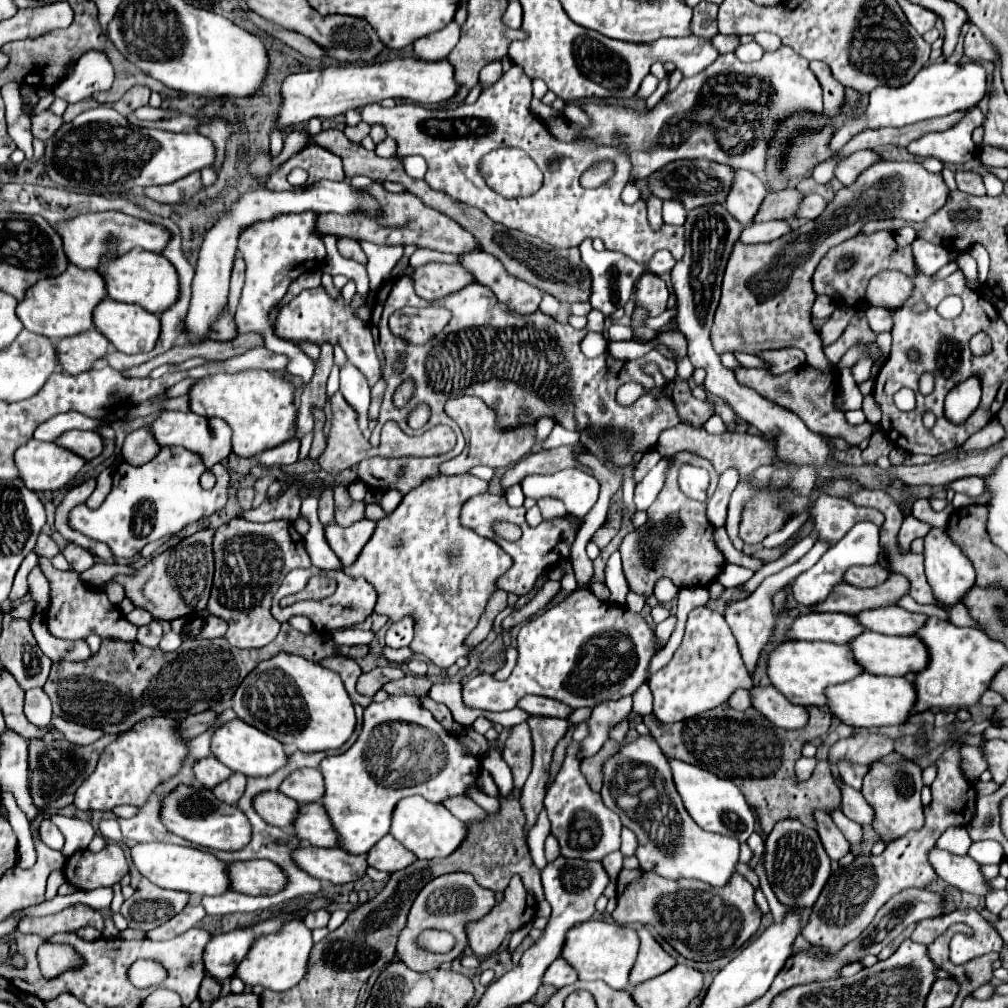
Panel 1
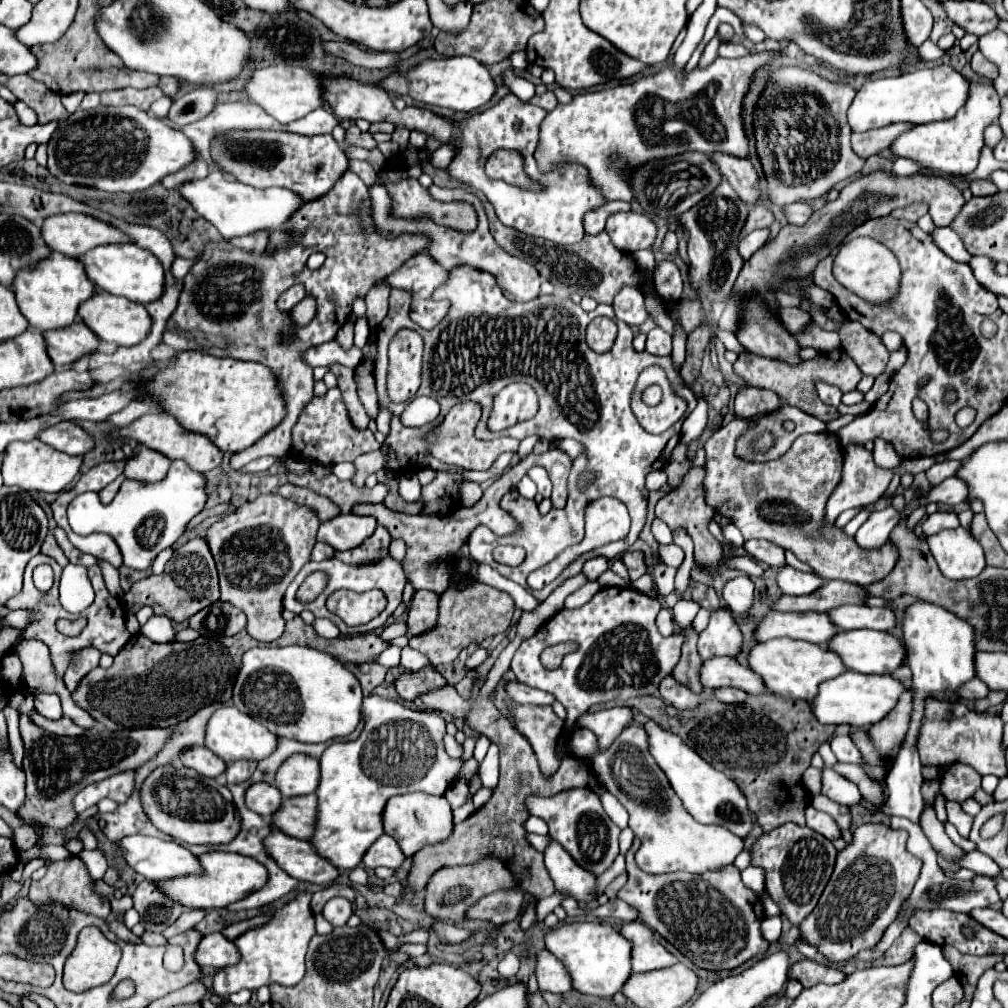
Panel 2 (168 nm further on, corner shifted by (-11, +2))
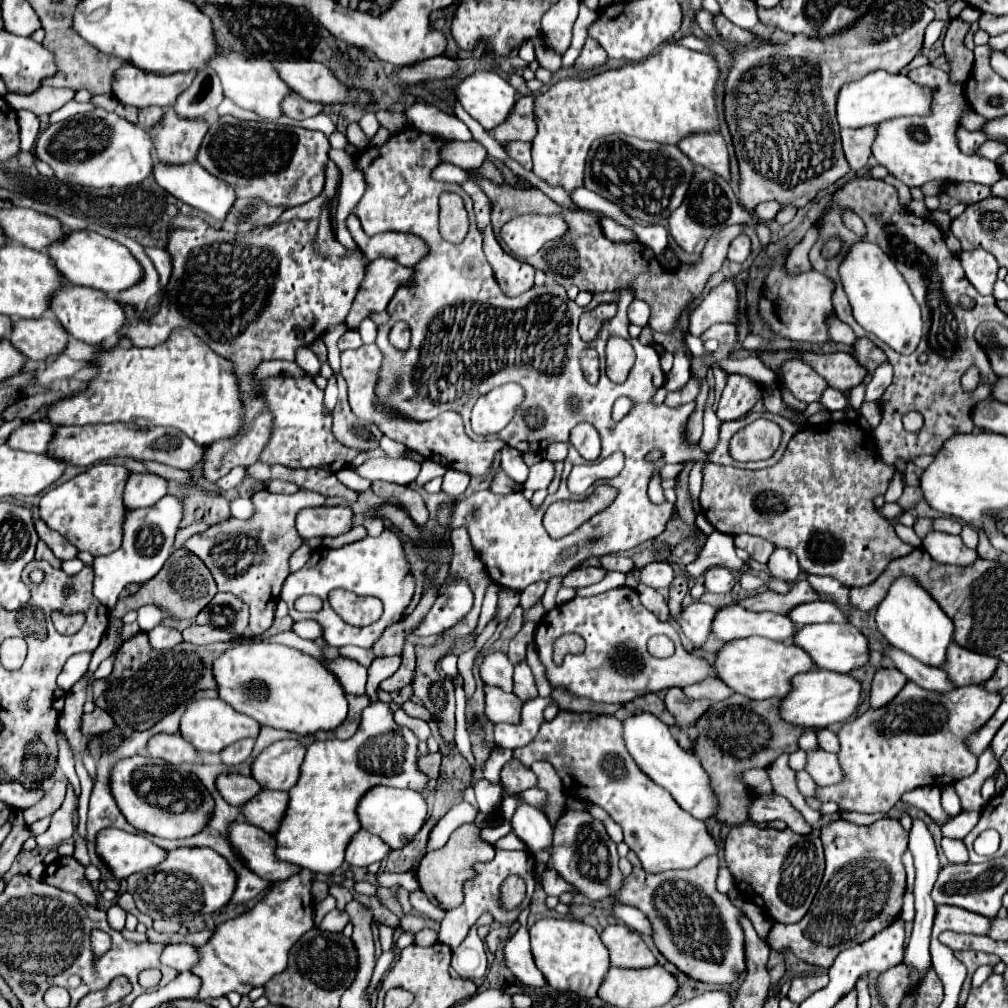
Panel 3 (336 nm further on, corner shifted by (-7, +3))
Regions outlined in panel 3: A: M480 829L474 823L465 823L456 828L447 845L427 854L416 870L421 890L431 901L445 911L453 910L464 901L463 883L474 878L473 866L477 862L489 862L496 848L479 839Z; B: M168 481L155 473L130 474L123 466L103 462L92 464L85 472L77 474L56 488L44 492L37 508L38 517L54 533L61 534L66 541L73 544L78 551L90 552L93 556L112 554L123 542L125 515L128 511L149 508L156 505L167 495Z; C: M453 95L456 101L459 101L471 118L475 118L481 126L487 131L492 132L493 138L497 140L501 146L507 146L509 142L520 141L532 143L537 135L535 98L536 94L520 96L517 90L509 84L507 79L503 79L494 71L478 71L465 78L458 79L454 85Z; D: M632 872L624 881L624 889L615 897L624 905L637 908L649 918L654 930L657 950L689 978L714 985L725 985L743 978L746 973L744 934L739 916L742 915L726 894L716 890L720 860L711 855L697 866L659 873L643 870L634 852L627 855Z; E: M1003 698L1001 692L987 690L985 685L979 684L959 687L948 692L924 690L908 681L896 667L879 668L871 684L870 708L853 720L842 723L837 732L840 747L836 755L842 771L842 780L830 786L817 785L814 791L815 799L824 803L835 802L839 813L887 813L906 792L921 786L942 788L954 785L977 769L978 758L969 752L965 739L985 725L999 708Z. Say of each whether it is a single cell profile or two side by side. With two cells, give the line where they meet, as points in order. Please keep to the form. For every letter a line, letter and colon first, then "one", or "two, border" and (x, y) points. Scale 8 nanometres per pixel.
A: one
B: two, border (130, 474), (125, 482), (122, 496), (124, 505), (128, 510)
C: two, border (520, 96), (516, 100), (515, 107), (507, 119), (491, 131)
D: one
E: two, border (908, 681), (887, 703), (880, 707), (870, 708)

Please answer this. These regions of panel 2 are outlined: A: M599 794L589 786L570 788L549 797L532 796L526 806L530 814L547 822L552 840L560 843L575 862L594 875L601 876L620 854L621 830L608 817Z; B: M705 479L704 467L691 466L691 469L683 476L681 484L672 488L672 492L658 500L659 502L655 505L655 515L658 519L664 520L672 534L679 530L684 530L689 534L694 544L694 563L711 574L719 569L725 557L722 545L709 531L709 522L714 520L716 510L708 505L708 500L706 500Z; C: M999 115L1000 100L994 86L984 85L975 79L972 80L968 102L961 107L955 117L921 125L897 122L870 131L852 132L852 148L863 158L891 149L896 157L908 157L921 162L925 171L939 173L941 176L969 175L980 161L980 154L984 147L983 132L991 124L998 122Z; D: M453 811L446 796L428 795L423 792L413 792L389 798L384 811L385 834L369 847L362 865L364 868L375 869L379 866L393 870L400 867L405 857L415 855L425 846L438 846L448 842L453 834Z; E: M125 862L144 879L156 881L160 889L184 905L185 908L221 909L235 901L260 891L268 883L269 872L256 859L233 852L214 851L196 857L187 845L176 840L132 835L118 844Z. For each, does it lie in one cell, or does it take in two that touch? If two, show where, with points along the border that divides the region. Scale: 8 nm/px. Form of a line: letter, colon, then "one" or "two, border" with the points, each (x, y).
A: one
B: one
C: two, border (916, 126), (901, 134), (892, 143), (890, 148)
D: two, border (385, 834), (388, 833), (396, 841), (405, 856)
E: two, border (198, 857), (203, 868), (202, 874), (186, 874), (183, 877), (169, 878), (157, 882)

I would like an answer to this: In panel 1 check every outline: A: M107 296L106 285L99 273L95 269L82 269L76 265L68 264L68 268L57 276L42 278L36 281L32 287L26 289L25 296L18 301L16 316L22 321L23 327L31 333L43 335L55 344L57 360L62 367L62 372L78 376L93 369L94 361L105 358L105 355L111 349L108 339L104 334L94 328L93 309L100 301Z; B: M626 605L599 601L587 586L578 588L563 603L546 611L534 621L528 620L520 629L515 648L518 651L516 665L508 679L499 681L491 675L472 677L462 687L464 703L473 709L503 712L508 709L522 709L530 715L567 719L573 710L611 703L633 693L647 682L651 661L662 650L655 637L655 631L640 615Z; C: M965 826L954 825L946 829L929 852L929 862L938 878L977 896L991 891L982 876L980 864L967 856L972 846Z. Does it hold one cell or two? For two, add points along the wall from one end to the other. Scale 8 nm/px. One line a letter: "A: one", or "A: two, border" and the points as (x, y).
A: two, border (93, 328), (87, 328), (77, 335), (62, 337), (54, 343)
B: two, border (516, 706), (525, 695), (535, 694), (560, 700), (572, 710)
C: two, border (934, 846), (957, 855), (966, 856)

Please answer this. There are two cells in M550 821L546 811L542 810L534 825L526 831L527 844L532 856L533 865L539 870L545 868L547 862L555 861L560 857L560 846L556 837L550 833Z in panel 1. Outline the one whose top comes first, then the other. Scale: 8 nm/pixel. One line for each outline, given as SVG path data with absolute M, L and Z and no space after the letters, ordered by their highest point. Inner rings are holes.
M542 810L542 812L538 814L534 825L526 831L527 844L532 856L533 865L539 870L545 868L547 864L544 848L545 839L548 838L548 835L551 835L550 826L550 821L548 821L548 817L546 817L546 811Z
M548 835L548 838L545 839L545 857L547 862L555 861L560 857L560 846L556 837Z

